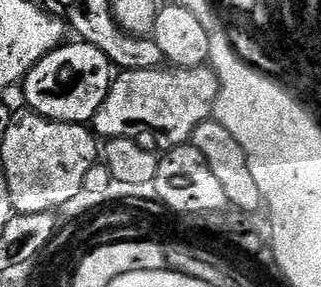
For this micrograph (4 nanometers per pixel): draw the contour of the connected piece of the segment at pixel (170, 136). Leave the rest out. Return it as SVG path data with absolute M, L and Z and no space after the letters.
M209 66L192 67L189 69L155 69L152 71L122 71L111 82L110 92L100 105L92 127L103 140L131 139L144 149L155 153L165 153L173 147L189 144L194 137L194 130L205 119L211 118L218 100L218 76Z

